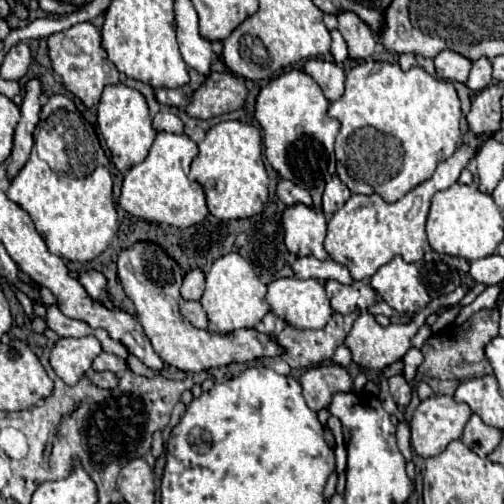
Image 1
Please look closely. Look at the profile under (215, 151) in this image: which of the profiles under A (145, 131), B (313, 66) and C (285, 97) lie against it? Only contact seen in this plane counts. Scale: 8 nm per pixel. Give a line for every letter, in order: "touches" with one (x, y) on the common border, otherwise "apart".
A: apart
B: apart
C: touches (262, 142)

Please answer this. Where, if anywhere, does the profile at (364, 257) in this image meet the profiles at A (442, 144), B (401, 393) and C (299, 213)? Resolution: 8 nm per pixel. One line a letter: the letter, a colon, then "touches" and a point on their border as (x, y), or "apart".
A: touches (414, 187)
B: apart
C: touches (325, 238)

